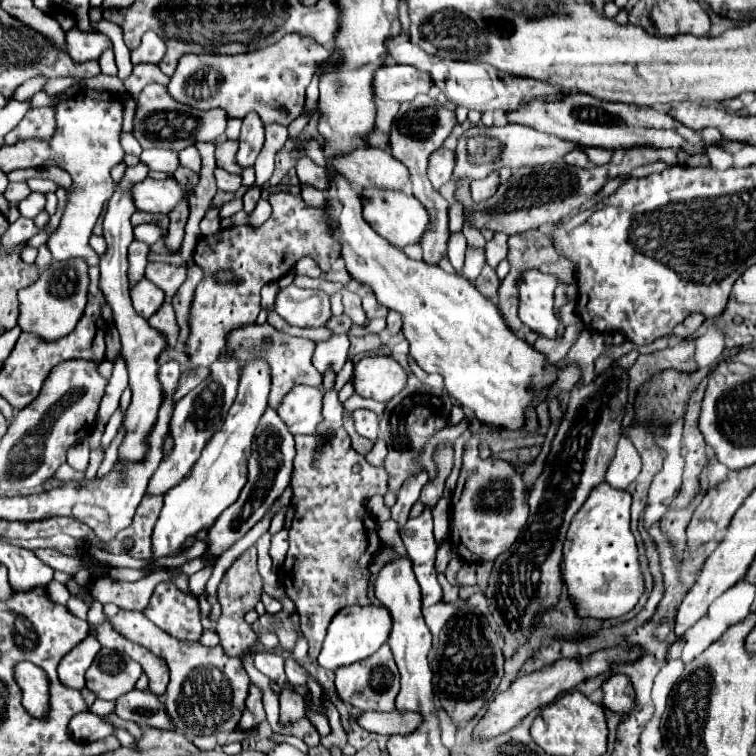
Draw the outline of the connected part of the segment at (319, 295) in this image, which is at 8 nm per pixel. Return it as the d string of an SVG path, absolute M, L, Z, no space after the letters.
M295 284L277 292L275 312L301 328L325 326L331 318L329 296L323 290L305 290Z

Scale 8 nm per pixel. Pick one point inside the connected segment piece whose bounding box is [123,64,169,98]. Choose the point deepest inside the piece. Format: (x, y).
(143, 74)

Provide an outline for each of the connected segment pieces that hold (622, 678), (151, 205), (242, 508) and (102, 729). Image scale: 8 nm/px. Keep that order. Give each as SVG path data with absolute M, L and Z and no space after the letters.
M611 674L603 682L603 704L621 716L629 714L629 710L635 706L635 692L625 674Z
M145 178L131 188L131 198L137 210L151 214L169 214L183 198L183 188L175 180Z
M267 408L257 424L253 444L251 444L251 458L247 464L249 480L245 488L241 490L239 500L233 506L229 506L229 510L221 514L219 522L213 524L207 532L207 552L203 556L205 566L213 566L225 550L229 550L239 538L243 538L265 516L265 512L271 508L275 498L283 494L283 490L289 486L289 480L291 480L293 458L295 458L293 434L289 432L289 428L285 428L285 422L277 416L277 412L273 408Z
M81 712L75 718L71 718L69 730L71 730L73 738L79 742L95 742L95 740L111 736L113 726L105 724L101 718L97 718L91 712Z

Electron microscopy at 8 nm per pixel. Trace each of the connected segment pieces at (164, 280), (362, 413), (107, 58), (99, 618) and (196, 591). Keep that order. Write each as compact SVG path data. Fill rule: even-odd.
M151 262L147 264L147 278L157 284L167 298L171 298L179 286L185 282L185 276L187 276L187 270L185 266L171 266L171 264L157 264L157 262Z
M359 408L353 412L353 418L355 418L355 428L361 436L369 438L369 440L377 440L377 414L371 412L371 410L365 410L365 408Z
M105 50L103 56L99 58L99 64L101 64L101 72L107 74L107 76L117 76L117 66L115 66L115 56L113 56L113 50Z
M93 600L93 604L91 604L91 610L89 610L89 618L87 618L87 622L89 624L101 624L101 622L105 622L105 616L103 616L103 606L101 606L101 602L97 602L97 600Z
M205 567L203 570L195 572L193 576L189 576L189 592L191 592L191 596L199 598L201 594L205 594L205 584L207 584L212 571L213 567Z

